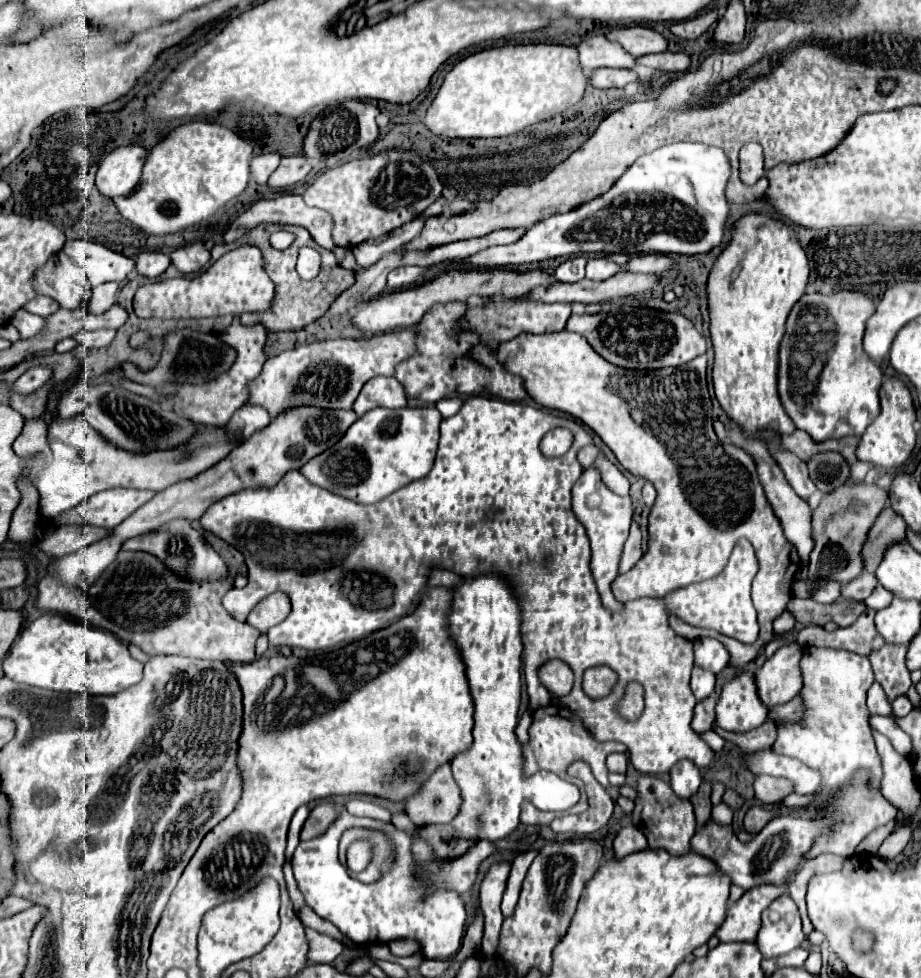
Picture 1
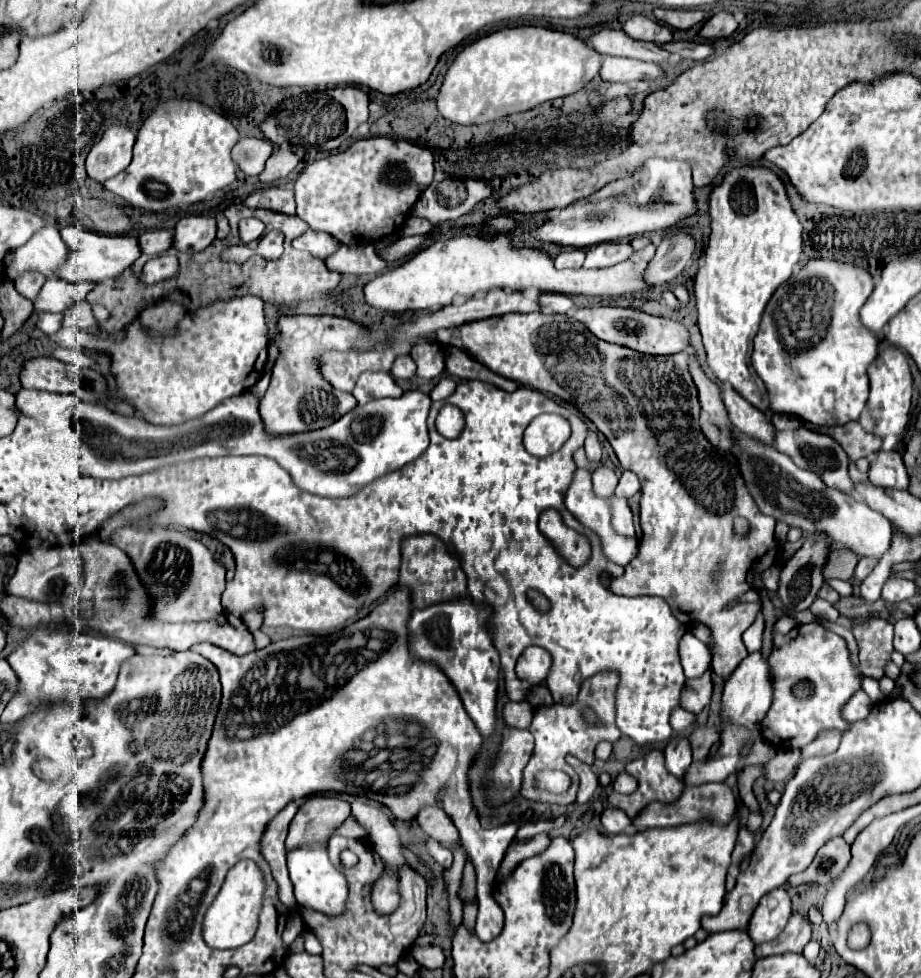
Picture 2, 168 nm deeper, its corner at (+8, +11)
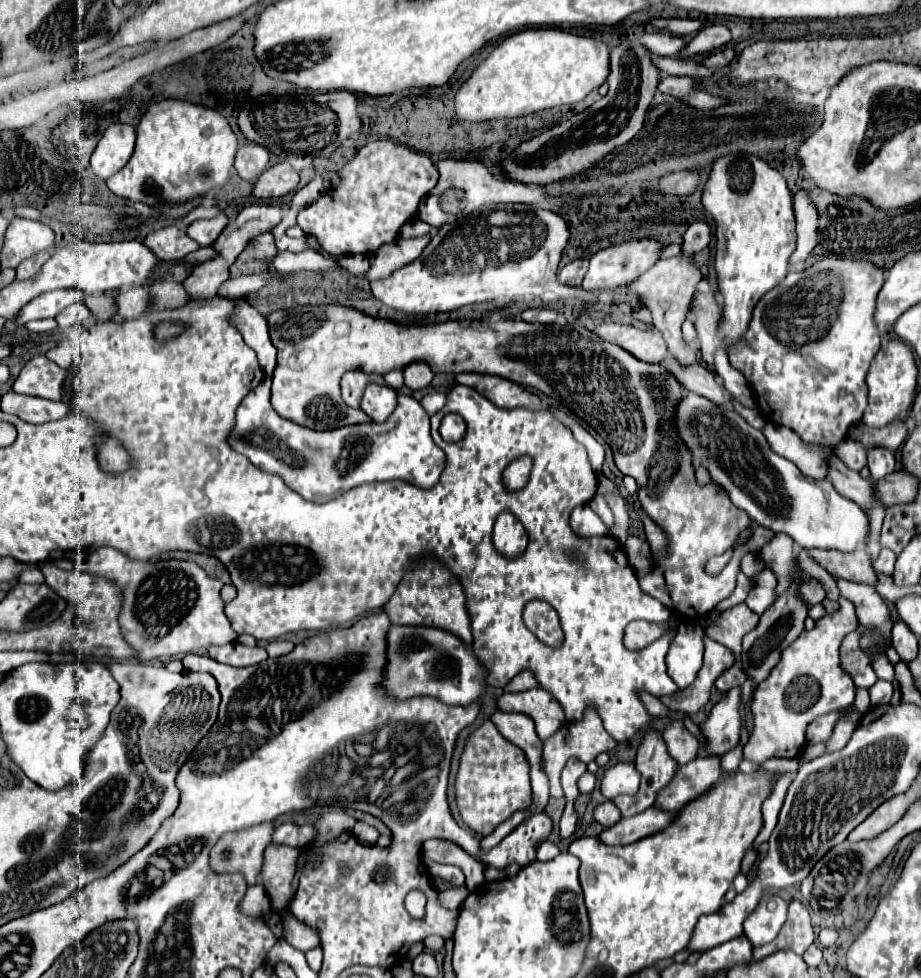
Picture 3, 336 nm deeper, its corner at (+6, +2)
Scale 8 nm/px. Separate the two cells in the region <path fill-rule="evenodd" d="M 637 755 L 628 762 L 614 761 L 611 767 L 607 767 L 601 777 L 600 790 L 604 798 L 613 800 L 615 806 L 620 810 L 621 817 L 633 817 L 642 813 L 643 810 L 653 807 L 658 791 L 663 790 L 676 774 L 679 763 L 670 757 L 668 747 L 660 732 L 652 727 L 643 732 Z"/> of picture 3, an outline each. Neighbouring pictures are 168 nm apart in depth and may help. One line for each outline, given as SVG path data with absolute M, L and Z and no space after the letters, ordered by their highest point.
M649 727L649 729L643 732L643 735L640 746L638 746L637 755L632 758L641 775L639 790L634 795L621 794L613 799L615 806L620 810L621 817L624 818L633 817L636 814L642 813L643 810L653 807L658 791L663 790L673 780L676 769L679 767L679 763L670 757L668 747L666 747L660 732Z
M626 760L628 762L614 761L601 777L600 790L607 800L613 800L621 794L634 795L639 790L641 775L633 760Z

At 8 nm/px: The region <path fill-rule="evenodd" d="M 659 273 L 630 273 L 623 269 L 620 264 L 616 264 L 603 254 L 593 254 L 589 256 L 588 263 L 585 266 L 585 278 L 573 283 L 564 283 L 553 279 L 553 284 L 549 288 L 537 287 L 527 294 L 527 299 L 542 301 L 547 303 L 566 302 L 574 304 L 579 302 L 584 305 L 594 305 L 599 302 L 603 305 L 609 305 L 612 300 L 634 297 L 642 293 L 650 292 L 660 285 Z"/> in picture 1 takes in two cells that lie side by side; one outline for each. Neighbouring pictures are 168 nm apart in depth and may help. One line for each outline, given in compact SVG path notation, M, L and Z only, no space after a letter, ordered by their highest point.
M593 254L589 256L588 263L586 263L585 277L588 280L603 281L621 270L623 267L610 260L607 255Z
M624 269L603 281L593 281L584 278L578 282L564 283L553 279L553 284L549 288L537 287L527 294L527 299L534 299L534 301L542 301L547 303L566 302L574 304L579 302L584 305L594 305L599 302L603 305L609 305L612 300L626 298L627 296L634 297L635 295L642 295L642 293L650 292L660 285L659 273L630 273Z

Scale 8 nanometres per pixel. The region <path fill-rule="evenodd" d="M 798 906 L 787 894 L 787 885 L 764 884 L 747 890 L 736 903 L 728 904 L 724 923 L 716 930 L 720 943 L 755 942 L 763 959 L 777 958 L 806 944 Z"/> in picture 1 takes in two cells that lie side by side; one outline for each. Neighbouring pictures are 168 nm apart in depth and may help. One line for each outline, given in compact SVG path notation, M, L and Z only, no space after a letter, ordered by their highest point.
M764 884L747 890L736 903L728 904L724 923L716 930L720 943L755 942L761 915L776 898L787 893L787 885Z
M787 893L764 909L755 941L763 959L783 956L806 944L800 919L798 906Z

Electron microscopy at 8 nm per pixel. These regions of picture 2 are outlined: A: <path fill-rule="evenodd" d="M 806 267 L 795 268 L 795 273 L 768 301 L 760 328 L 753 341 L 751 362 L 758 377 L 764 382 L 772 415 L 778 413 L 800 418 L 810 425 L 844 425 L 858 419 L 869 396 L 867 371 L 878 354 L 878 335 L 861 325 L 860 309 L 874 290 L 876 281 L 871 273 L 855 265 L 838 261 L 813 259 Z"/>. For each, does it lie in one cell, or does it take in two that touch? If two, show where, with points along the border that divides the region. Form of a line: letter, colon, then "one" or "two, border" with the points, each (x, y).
A: one

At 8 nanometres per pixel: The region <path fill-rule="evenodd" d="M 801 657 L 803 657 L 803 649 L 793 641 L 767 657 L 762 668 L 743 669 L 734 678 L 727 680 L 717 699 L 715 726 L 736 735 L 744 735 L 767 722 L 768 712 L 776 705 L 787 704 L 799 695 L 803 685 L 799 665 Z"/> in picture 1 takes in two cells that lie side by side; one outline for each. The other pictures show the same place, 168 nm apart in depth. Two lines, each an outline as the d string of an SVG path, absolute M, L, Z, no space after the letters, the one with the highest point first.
M793 641L793 643L779 648L772 656L767 657L762 668L753 670L757 693L768 712L772 711L776 705L787 704L788 701L799 695L803 685L799 665L801 657L803 657L803 649Z
M752 669L739 671L723 685L715 707L715 726L744 735L767 722L769 713L757 693Z

